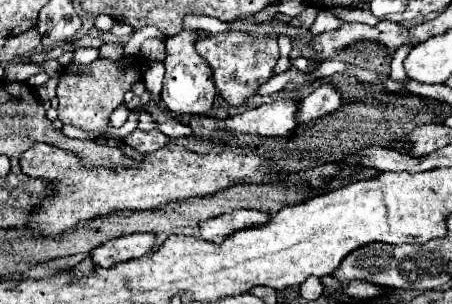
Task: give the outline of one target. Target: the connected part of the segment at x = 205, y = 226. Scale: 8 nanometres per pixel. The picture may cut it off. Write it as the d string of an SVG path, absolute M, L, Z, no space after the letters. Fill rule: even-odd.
M234 210L230 214L222 214L210 220L204 220L198 224L200 230L200 238L220 244L228 234L240 230L240 228L248 228L248 226L256 226L256 224L264 224L268 220L268 214L262 210Z

